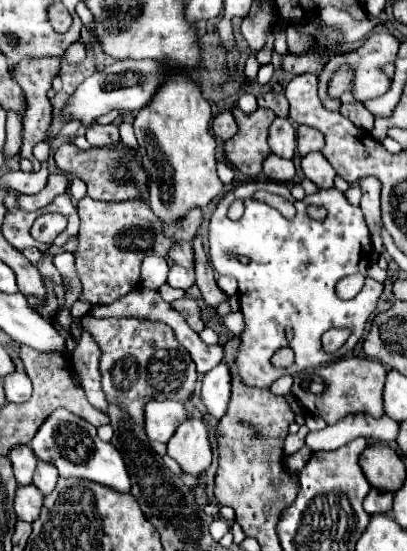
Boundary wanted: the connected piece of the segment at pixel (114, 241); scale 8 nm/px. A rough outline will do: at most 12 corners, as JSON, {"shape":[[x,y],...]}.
{"shape":[[145,200],[77,204],[81,300],[139,286],[143,258],[193,240],[201,210],[161,226]]}

